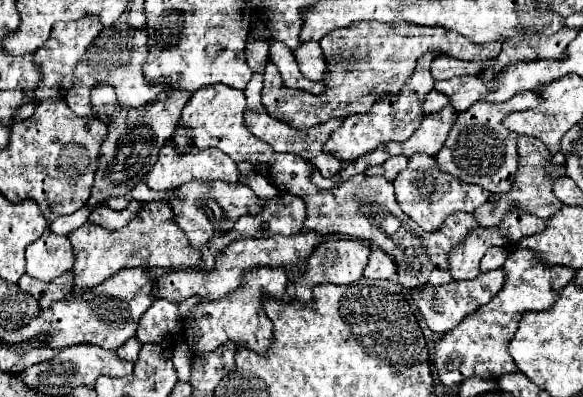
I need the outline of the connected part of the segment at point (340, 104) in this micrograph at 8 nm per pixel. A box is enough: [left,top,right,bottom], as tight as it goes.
[262,21,500,129]

